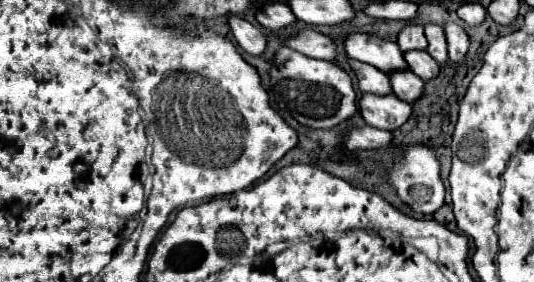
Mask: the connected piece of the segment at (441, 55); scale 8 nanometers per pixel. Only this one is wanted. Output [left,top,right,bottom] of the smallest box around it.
[424,23,448,65]

